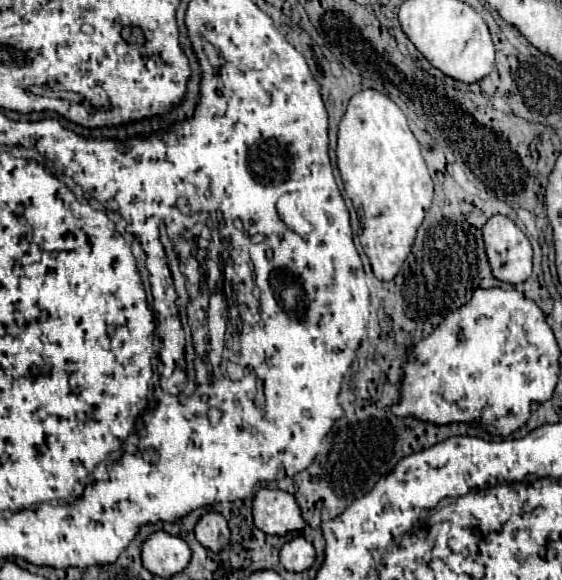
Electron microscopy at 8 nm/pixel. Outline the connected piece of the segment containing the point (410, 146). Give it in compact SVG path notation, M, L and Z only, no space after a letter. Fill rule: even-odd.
M362 90L348 102L348 110L340 122L338 130L338 168L344 180L344 190L350 196L356 212L362 220L360 244L372 264L378 280L392 280L402 268L406 256L410 254L416 230L420 228L430 202L432 202L432 178L428 174L426 162L420 154L418 140L408 128L402 110L378 90Z

